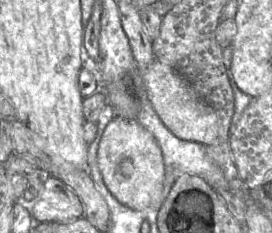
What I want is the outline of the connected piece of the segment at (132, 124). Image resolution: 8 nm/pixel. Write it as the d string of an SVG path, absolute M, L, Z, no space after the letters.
M116 115L109 122L99 143L97 161L104 184L122 205L140 211L160 201L165 179L163 155L153 135L136 119Z

